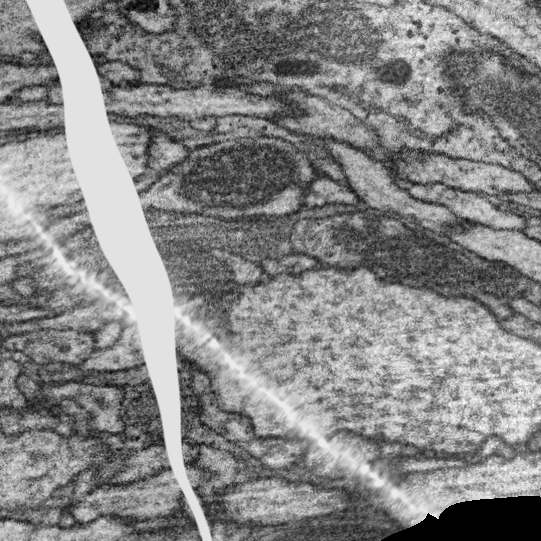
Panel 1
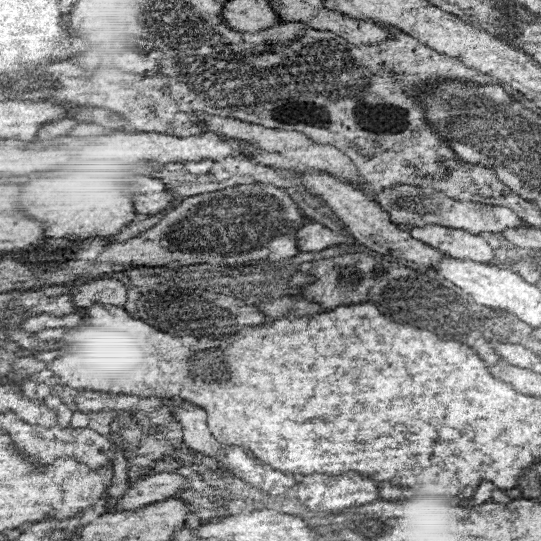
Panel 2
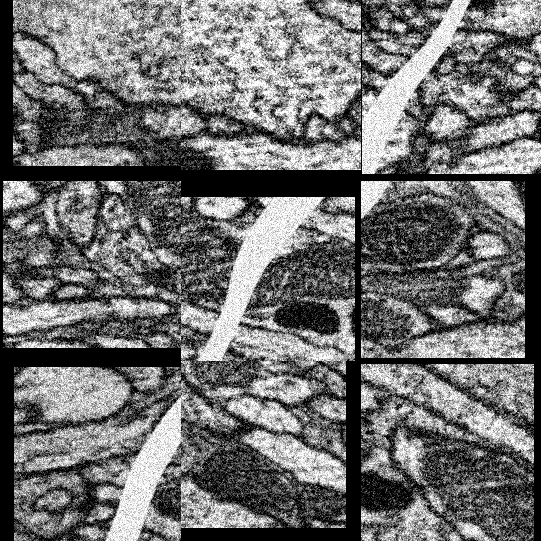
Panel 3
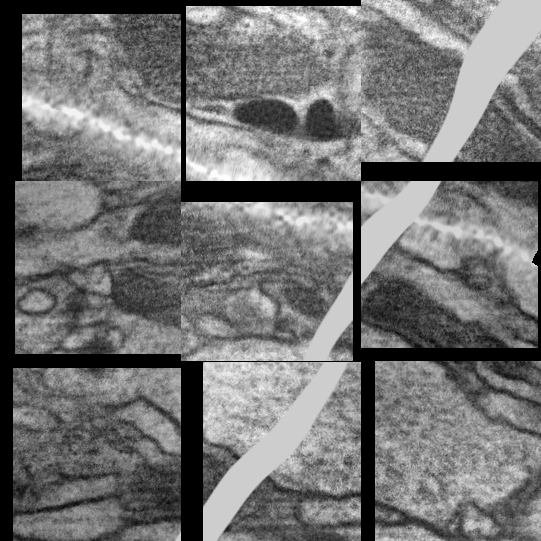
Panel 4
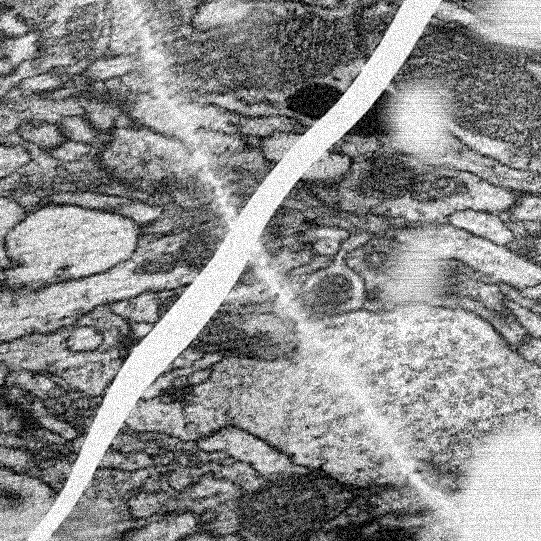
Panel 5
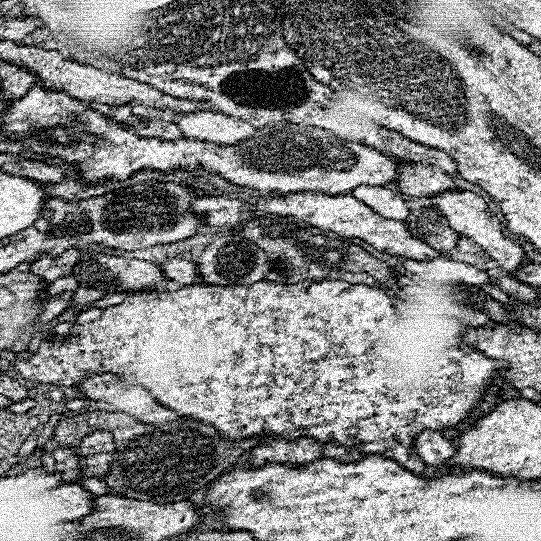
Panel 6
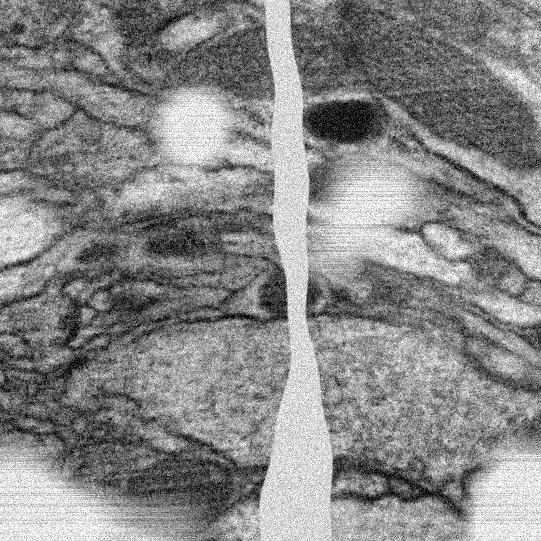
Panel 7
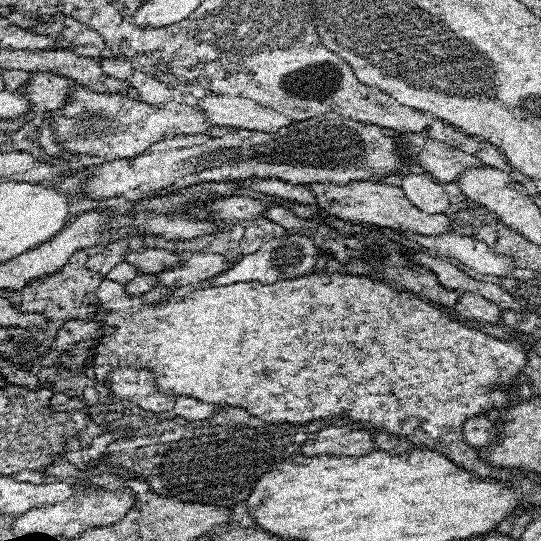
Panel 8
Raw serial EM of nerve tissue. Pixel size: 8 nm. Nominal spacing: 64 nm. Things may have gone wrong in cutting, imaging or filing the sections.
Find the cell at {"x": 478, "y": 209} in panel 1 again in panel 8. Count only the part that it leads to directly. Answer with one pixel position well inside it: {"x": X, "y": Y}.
{"x": 425, "y": 195}

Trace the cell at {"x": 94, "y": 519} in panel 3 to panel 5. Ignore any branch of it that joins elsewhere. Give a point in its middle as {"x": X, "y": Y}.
{"x": 186, "y": 358}

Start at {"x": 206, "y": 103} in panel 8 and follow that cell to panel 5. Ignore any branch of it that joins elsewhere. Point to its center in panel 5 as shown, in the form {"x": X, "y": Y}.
{"x": 321, "y": 165}

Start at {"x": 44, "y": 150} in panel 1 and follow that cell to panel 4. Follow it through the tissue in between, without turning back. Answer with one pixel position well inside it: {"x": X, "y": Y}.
{"x": 29, "y": 196}

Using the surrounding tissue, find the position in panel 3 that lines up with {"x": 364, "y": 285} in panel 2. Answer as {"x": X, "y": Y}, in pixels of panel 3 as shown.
{"x": 181, "y": 459}

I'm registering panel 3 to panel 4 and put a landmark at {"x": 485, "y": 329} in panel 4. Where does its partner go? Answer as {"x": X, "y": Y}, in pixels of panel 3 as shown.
{"x": 324, "y": 488}

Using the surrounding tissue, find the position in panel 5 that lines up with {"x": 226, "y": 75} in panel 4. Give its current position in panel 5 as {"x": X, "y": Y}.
{"x": 268, "y": 67}

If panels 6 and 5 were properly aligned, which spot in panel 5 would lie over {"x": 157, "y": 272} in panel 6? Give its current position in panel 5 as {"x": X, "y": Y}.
{"x": 271, "y": 324}

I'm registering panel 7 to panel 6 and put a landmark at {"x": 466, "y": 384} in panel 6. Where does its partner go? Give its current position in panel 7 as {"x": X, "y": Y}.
{"x": 527, "y": 427}

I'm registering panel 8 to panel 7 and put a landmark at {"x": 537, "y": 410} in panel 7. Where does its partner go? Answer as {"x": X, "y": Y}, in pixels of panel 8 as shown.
{"x": 527, "y": 356}

